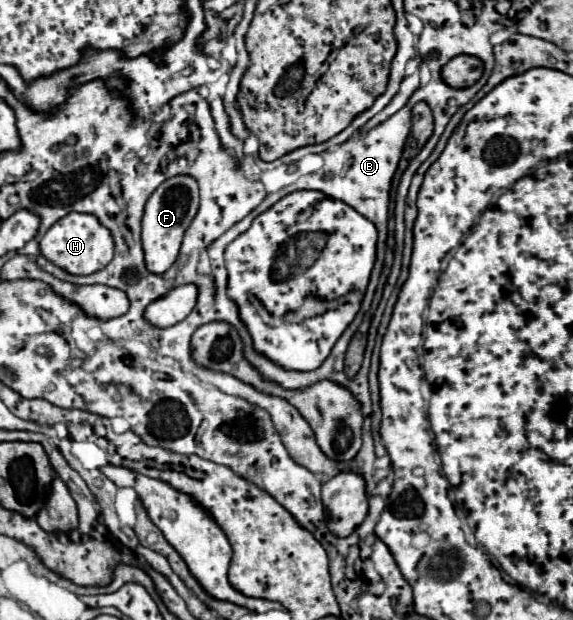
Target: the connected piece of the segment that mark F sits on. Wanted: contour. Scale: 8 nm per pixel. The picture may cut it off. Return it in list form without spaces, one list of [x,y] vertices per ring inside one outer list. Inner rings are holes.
[[[178,175],[166,179],[148,199],[144,217],[142,217],[142,247],[144,247],[144,263],[150,273],[164,275],[176,261],[184,231],[192,223],[198,211],[198,185],[188,175]]]

